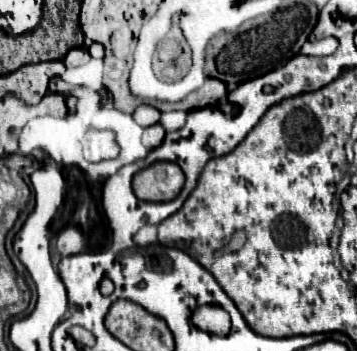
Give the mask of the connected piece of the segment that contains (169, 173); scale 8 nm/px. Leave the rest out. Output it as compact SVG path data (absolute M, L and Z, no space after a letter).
M155 162L133 178L133 192L139 200L171 202L177 198L185 182L183 170L173 162Z

